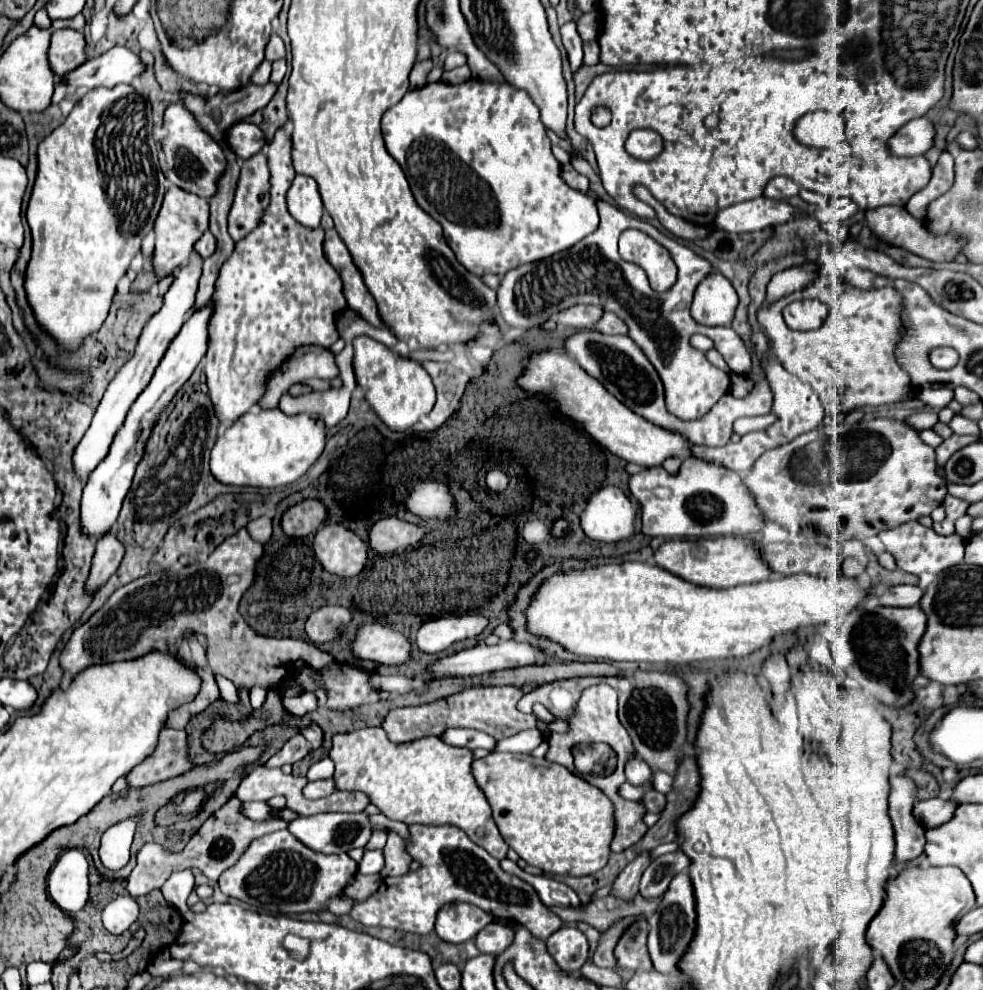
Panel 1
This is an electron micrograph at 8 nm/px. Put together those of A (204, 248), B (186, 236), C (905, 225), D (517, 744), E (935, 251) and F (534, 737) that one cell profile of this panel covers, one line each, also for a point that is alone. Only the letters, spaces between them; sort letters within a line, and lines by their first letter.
A
B
C E
D F

